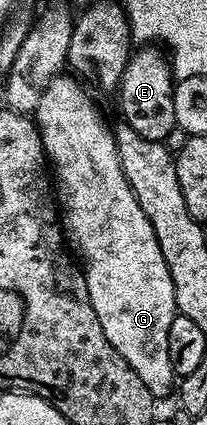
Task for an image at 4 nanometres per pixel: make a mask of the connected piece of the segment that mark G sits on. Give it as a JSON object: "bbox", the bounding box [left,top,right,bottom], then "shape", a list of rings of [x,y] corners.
{"bbox":[34,75,178,398],"shape":[[[67,75],[54,77],[34,113],[44,143],[44,155],[54,173],[54,184],[62,205],[62,228],[67,239],[71,243],[73,240],[80,251],[79,259],[90,290],[90,302],[94,306],[94,314],[98,314],[98,322],[102,322],[102,330],[106,330],[110,346],[126,358],[130,370],[142,378],[142,386],[146,386],[154,398],[168,396],[171,392],[173,395],[174,373],[170,366],[168,339],[170,322],[174,322],[178,315],[174,282],[170,278],[166,258],[162,258],[154,226],[150,226],[150,218],[142,214],[142,206],[138,206],[134,190],[130,190],[130,182],[126,182],[126,174],[122,174],[113,129],[110,124],[108,128],[99,110],[92,105],[91,98],[84,93],[85,85]]]}

